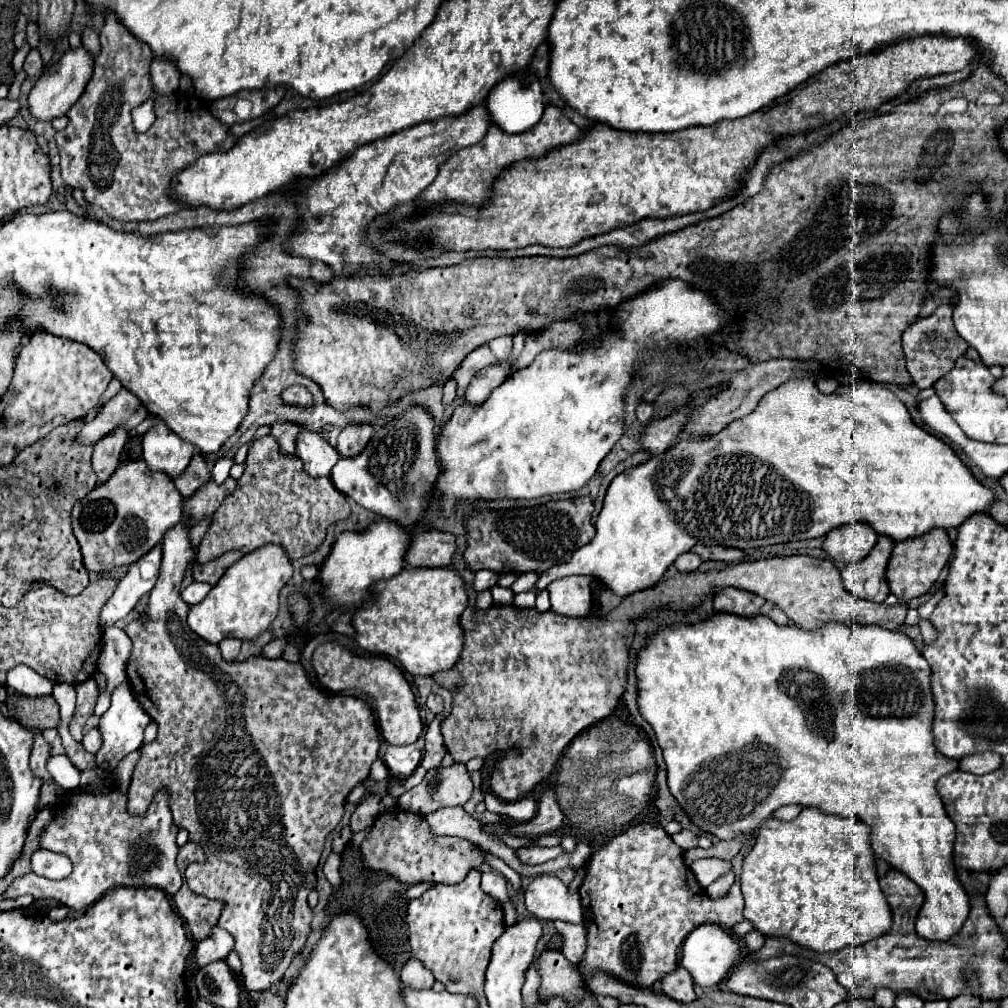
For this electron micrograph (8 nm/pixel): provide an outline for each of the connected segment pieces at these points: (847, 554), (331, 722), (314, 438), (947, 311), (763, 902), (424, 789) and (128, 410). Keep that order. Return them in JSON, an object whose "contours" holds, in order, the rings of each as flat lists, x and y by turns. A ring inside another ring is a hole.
{"contours":[[[854,522,854,524,844,524,844,526,834,528,826,536,822,548,834,560,854,564,868,556,876,540,878,540,878,534,866,522]],[[184,514,184,518,170,528,170,532,166,532,164,540,162,540,162,568,160,568,160,576,156,586,150,592,150,622,146,626,142,626,140,622,130,622,124,630,126,634,132,638,132,656,128,660,126,666,126,674,128,680,132,684,132,690,138,698,138,702,142,704,142,708,150,714,152,720,158,722,160,730,158,730,158,738,146,746,142,746,142,758,136,764,136,770,132,774,132,784,128,788,128,812,130,814,144,814,152,794,158,788,168,788,170,794,170,806,172,806,172,816,174,816,174,824,178,828,186,828,190,834,190,840,198,842,204,850,206,850,206,862,204,864,192,864,190,868,186,868,184,878,188,888,194,894,206,896,206,898,220,898,222,902,226,902,226,908,220,916,220,926,226,928,236,942,236,952,242,960,242,976,244,976,244,986,252,992,260,992,270,988,274,982,278,982,292,956,296,952,302,950,308,934,310,934,310,922,312,922,312,908,308,906,308,894,314,890,316,886,316,866,326,842,326,836,338,826,338,822,342,820,344,814,344,802,346,796,350,794,350,790,364,778,368,778,370,774,370,766,376,762,378,758,378,748,380,748,380,740,378,740,378,728,376,728,376,720,374,714,370,710,370,706,354,696,346,696,346,694,334,694,334,692,322,692,320,688,316,688,304,666,300,662,286,662,282,658,278,660,270,660,264,656,254,656,248,658,246,662,224,662,220,656,220,648,214,644,208,644,206,640,202,640,198,634,194,634,188,624,186,624,186,616,188,616,188,604,180,598,180,584,184,578,184,572,190,564,190,560,196,556,198,546,192,546,190,542,190,530,192,530,192,520,188,514]],[[302,430,298,434,296,454,302,458,304,468,310,476,328,476,334,464,342,458,340,452,334,446,330,446,328,440,308,430]],[[942,304,932,316,928,318,918,318,914,324,910,324,902,336,902,346,904,346,904,356,906,356,906,368,912,376,912,382,924,390,924,388,930,388,936,380,940,380,944,374,948,374,952,368,954,368,954,362,966,354,968,350,968,344,958,336,958,332,954,330,954,322,952,322,952,308,948,304],[924,326,938,326,938,330,932,334,932,332,924,332,922,336,924,338,932,338,934,342,930,342,930,346,936,346,934,350,928,350,920,344,918,340,918,330,924,330]],[[814,806,802,808,800,816,790,822,768,818,760,826,756,844,742,864,740,884,746,902,744,918,748,918,762,934,786,936,816,952,834,952,844,946,860,946,886,934,892,912,878,884,868,828,870,826,864,822,826,814]],[[462,762,428,770,426,778,398,798,398,808,428,816,446,806,464,806,472,796,472,780]],[[122,388,112,400,104,404,100,414,84,422,82,426,82,444,94,444,104,434,112,432,116,426,124,426,128,430,136,428,144,418,148,416,148,410,142,406,142,402,126,388]]]}

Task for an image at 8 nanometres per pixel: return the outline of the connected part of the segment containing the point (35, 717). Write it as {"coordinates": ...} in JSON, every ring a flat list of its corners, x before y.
{"coordinates":[[8,690,8,708,22,726,34,730,58,728,60,708,52,696,22,696,14,690]]}

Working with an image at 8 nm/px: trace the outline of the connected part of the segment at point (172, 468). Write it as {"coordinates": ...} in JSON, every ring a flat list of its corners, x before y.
{"coordinates":[[162,420,156,422,146,434,142,442,142,456,150,470,166,472,170,478,176,478,186,470,194,456,196,448,182,440,176,432,166,428]]}

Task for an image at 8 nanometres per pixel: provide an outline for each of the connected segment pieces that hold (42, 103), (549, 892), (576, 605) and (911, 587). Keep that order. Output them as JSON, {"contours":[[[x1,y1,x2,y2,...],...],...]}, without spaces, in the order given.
{"contours":[[[76,48,76,50,68,50,62,54,62,58,50,66,34,84,34,88,28,94,28,112,34,120,42,120,42,122,50,122,58,116,64,116,80,98,80,94,84,92,84,86,88,84,90,76,92,76,92,66,94,60,92,56,84,50,84,48]],[[542,874,526,888,526,908,538,920,564,920,582,924,582,904,580,896,568,890,560,878,552,874]],[[568,576,548,586,552,610,570,616,586,618,592,614,592,576]],[[932,528,926,536,920,536,918,540,898,542,892,550,892,558,886,572,890,590,904,602,926,594,938,580,942,568,948,564,950,554,952,554,952,540,944,528]]]}

